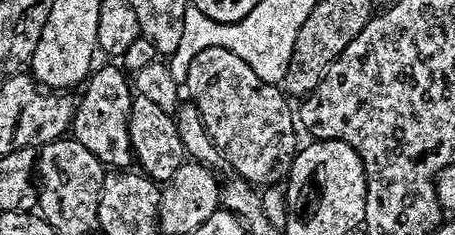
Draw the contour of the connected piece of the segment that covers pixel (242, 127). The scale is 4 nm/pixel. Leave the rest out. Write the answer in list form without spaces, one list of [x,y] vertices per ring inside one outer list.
[[[209,47],[201,51],[189,63],[187,80],[185,82],[185,93],[189,96],[190,104],[201,111],[201,119],[205,123],[205,131],[213,139],[213,143],[219,148],[219,153],[224,162],[232,165],[234,172],[251,182],[256,187],[266,187],[282,182],[287,174],[291,172],[291,164],[297,152],[295,145],[295,129],[297,130],[297,117],[290,109],[288,98],[279,85],[265,83],[233,51],[225,51],[225,47]]]

